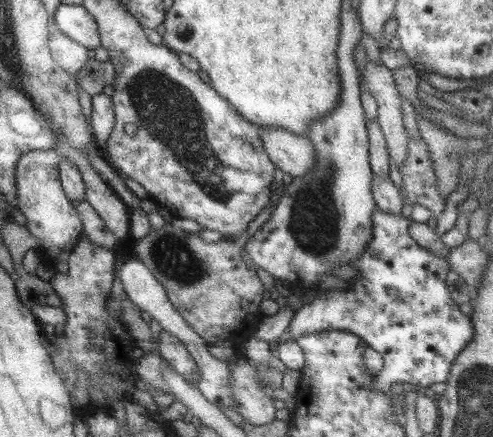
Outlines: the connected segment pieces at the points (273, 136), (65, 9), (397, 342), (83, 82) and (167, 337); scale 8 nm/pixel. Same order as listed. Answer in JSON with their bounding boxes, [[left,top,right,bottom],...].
[[258,127,317,176],[54,4,102,49],[287,209,475,394],[75,59,116,96],[159,329,199,374]]

